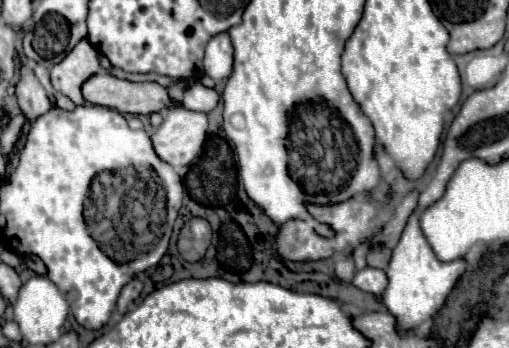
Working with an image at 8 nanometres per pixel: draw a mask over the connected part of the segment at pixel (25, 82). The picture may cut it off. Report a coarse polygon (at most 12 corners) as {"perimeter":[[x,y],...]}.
{"perimeter":[[20,65],[16,97],[28,123],[52,109],[44,87]]}

